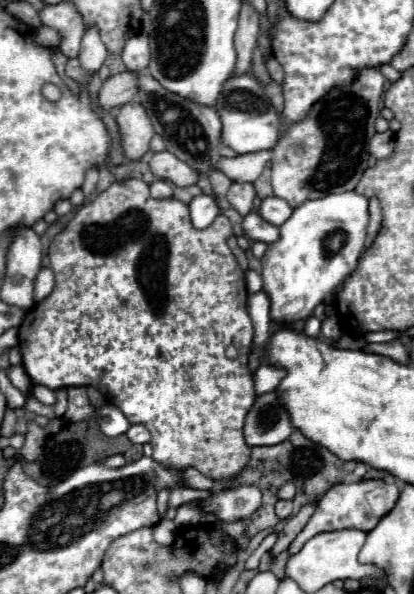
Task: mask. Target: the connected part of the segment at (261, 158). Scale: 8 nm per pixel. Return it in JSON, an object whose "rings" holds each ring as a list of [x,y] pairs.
{"rings":[[[257,151],[257,153],[245,153],[245,155],[237,155],[233,159],[221,159],[219,161],[219,171],[223,171],[231,181],[237,183],[253,183],[263,167],[267,165],[267,161],[271,159],[271,151]]]}

